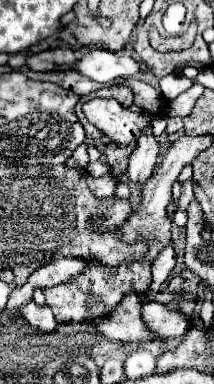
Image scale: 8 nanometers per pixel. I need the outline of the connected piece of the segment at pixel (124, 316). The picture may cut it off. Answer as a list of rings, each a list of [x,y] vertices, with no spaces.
[[[128,293],[128,297],[118,303],[118,309],[114,309],[114,313],[108,313],[108,317],[94,321],[94,329],[106,339],[114,341],[150,341],[154,335],[146,329],[140,311],[140,297],[136,293]]]

